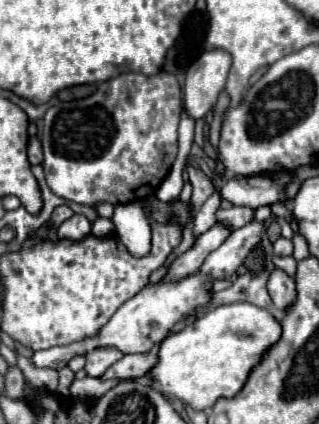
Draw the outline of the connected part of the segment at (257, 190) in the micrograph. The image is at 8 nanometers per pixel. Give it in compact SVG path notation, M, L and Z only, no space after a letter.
M243 177L243 179L229 179L225 185L221 185L219 195L221 199L227 199L235 207L257 209L261 205L283 201L283 197L295 197L295 193L299 191L299 185L301 185L299 181L293 181L283 191L269 177Z

